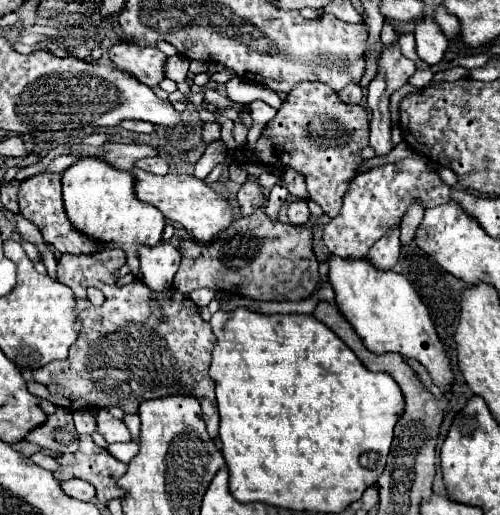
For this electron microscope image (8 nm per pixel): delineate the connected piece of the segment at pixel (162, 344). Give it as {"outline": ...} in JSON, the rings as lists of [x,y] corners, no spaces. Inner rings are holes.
{"outline":[[[105,248],[97,254],[87,254],[87,256],[75,256],[75,254],[63,254],[57,264],[57,278],[65,286],[69,286],[75,294],[77,306],[75,314],[79,322],[83,324],[75,344],[69,348],[69,358],[65,362],[51,362],[39,370],[33,372],[33,378],[47,386],[51,392],[49,402],[55,406],[63,406],[69,412],[75,410],[89,410],[89,408],[99,408],[99,406],[119,406],[123,412],[137,412],[139,404],[149,400],[149,398],[159,398],[159,396],[169,396],[169,394],[193,394],[201,402],[203,418],[207,424],[209,434],[213,440],[217,440],[217,428],[219,428],[219,416],[217,416],[217,400],[215,400],[215,386],[209,372],[211,364],[211,352],[215,346],[215,334],[211,332],[211,326],[201,318],[199,308],[193,304],[191,298],[181,296],[173,288],[167,288],[167,292],[151,292],[147,284],[141,280],[133,280],[131,284],[117,288],[116,283],[119,278],[117,271],[126,264],[126,254],[119,248]],[[93,286],[99,288],[105,294],[105,304],[101,308],[95,308],[89,300],[85,290]],[[155,298],[167,316],[165,322],[157,320],[149,312],[149,300]]]}

